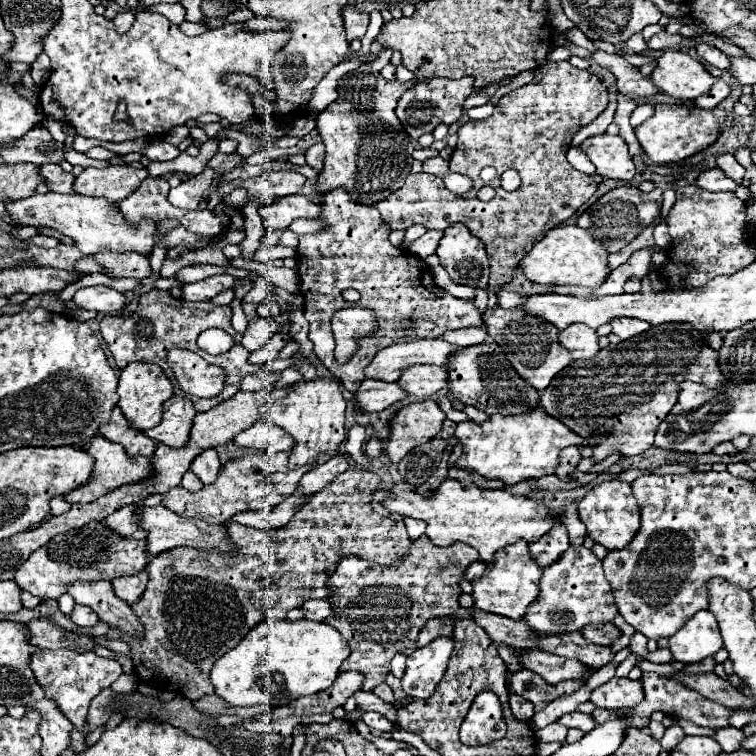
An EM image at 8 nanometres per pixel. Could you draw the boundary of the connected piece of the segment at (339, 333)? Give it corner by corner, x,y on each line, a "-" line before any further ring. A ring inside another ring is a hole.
351,307
351,309
341,309
333,315
331,321
333,335
337,341
335,347
335,361
337,363
347,363
353,353
357,351
357,343
353,341
357,335
367,335
377,329
375,317
369,309
361,307

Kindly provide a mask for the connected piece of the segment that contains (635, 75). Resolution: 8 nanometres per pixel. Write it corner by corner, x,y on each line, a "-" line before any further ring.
597,49
591,55
591,61
595,61
597,65
609,69
615,77
617,77
617,87
621,93
625,93
627,97
637,97
637,95
655,95
659,93
659,89
651,83
649,77
643,77
639,73
639,69
635,69
625,57
615,55
615,53
605,53
601,49

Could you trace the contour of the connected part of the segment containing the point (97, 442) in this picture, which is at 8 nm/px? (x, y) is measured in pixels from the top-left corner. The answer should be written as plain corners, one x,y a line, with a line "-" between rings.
97,433
97,437
91,437
89,441
85,441
85,445
81,445
81,449
85,453
89,453
91,457
95,457
95,465
93,465
93,473
91,473
89,483
85,483
85,485
81,485
81,487
65,493
65,501
69,501
69,503
89,503
89,501
95,501
103,493
117,489
119,485
141,481
141,479
145,479
145,477
151,475
149,457
129,457
125,453
125,449
121,449
121,445
105,441
99,433

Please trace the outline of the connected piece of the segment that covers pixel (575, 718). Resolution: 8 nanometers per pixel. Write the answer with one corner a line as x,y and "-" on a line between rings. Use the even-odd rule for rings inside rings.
579,711
567,713
567,715
559,717
557,723
559,723
559,725
565,725
565,727
577,727
577,729
581,729
581,731
585,731
585,733
595,727
593,719
591,719
589,715
585,715
585,713
579,713

